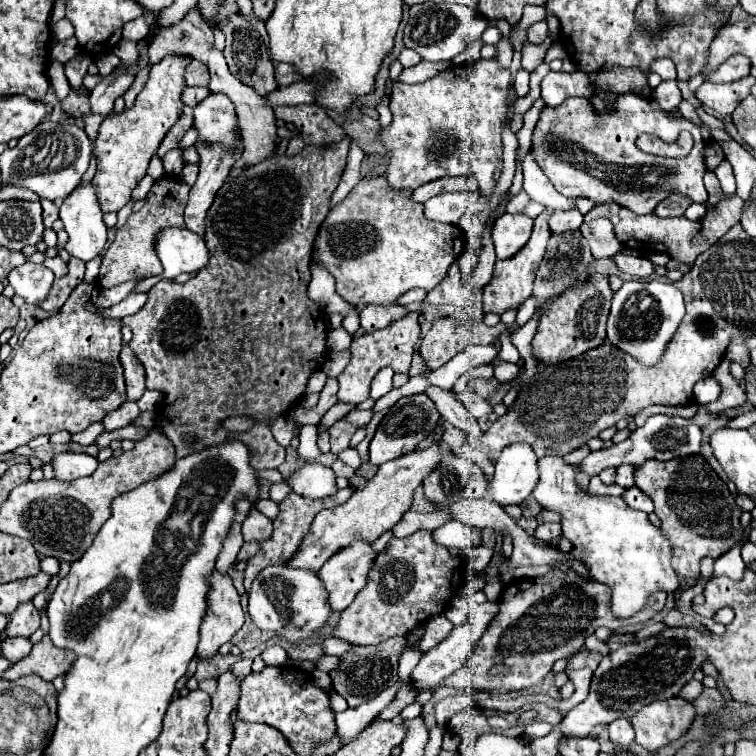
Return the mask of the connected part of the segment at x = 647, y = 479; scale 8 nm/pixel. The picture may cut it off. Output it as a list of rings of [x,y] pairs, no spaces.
[[[686,456],[668,462],[650,460],[638,466],[634,474],[636,486],[644,490],[652,502],[654,512],[660,518],[660,530],[672,548],[672,568],[684,578],[700,576],[702,558],[720,558],[734,544],[746,542],[744,526],[740,524],[742,510],[736,506],[728,486],[700,456]]]

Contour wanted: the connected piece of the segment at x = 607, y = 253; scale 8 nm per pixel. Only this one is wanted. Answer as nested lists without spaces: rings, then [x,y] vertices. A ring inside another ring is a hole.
[[[598,218],[592,222],[584,222],[580,226],[582,236],[588,240],[588,246],[594,254],[594,258],[610,258],[616,252],[620,252],[624,246],[616,240],[614,226],[606,218]]]

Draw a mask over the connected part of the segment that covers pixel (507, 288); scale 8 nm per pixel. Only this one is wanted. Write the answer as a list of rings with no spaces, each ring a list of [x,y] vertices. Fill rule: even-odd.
[[[546,210],[542,212],[536,220],[534,220],[534,230],[532,230],[532,236],[528,240],[528,244],[516,254],[512,256],[512,260],[496,260],[496,268],[494,268],[494,276],[492,280],[484,286],[484,298],[482,298],[482,312],[488,314],[488,312],[494,312],[494,314],[504,314],[506,310],[518,310],[524,300],[528,300],[532,296],[532,282],[534,282],[534,276],[536,276],[536,270],[538,270],[538,264],[546,252],[546,242],[550,238],[550,232],[548,232],[548,216],[552,214],[554,210]]]

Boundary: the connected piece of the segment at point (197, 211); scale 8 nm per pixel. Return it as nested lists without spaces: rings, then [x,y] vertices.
[[[238,140],[238,152],[236,154],[228,154],[228,152],[220,152],[220,148],[216,146],[202,146],[198,148],[200,152],[200,162],[198,162],[198,180],[194,182],[194,186],[188,192],[188,200],[186,200],[186,208],[184,208],[184,224],[188,230],[196,232],[198,236],[204,236],[204,218],[206,212],[212,204],[212,198],[216,196],[220,184],[224,184],[224,180],[230,174],[232,164],[240,158],[244,146],[242,140]]]

